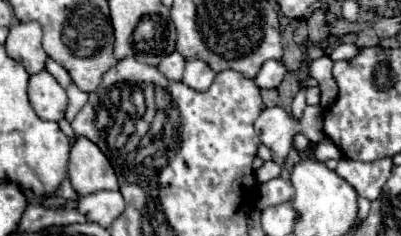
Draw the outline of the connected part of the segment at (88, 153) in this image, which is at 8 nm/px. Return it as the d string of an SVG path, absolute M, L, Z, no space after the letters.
M78 138L72 146L68 178L78 196L88 196L98 190L118 190L114 168L88 138Z

